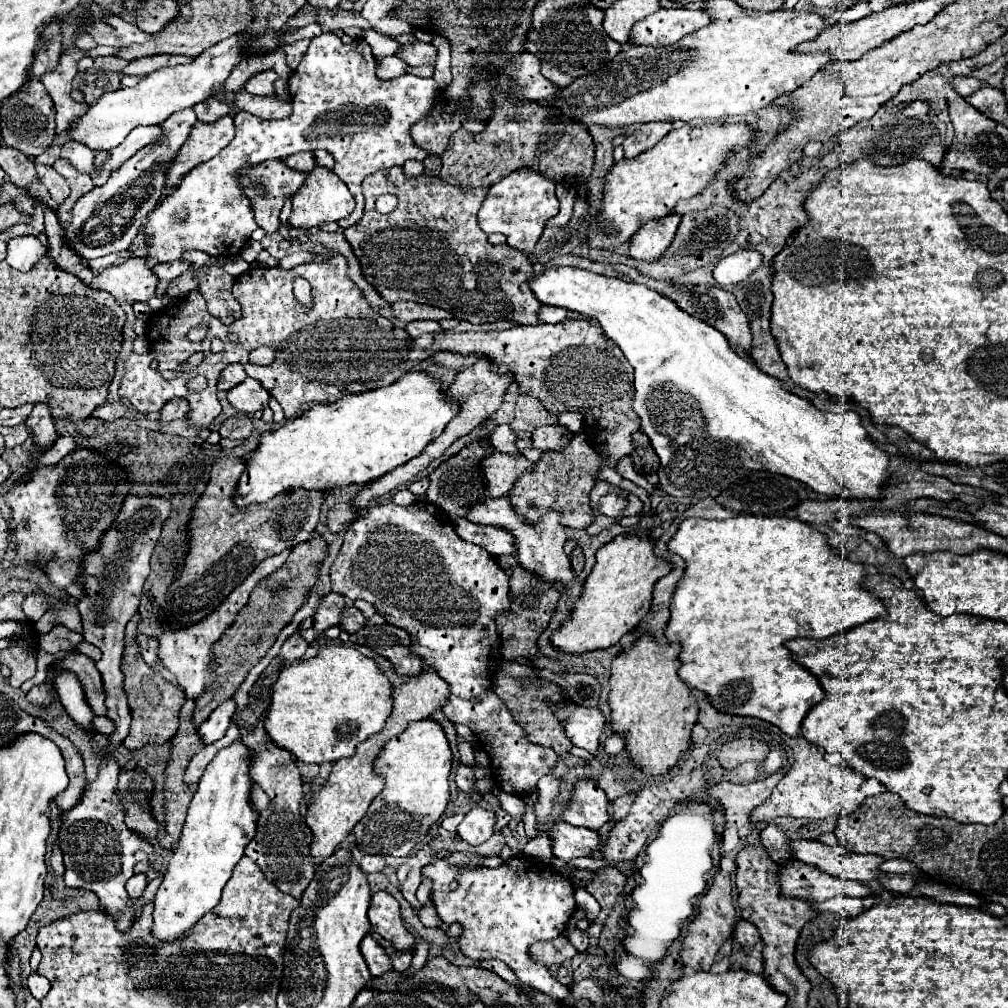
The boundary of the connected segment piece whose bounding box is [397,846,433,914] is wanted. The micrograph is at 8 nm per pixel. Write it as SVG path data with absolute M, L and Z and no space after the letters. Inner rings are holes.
M423 846L415 856L409 856L399 868L397 868L397 878L399 886L403 892L403 898L413 906L413 912L419 914L421 904L415 898L415 892L421 884L421 868L433 858L433 850L429 846Z

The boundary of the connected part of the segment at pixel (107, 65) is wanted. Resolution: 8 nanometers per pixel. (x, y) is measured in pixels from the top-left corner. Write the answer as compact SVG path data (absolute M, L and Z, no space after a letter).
M105 56L105 58L83 58L79 62L79 70L87 70L87 68L99 68L99 70L123 70L127 64L127 60L119 58L119 56Z

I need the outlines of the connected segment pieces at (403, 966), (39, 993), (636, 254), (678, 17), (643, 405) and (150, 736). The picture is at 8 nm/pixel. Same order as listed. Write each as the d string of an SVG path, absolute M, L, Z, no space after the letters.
M397 952L397 954L393 954L393 956L391 956L393 970L397 970L397 972L405 972L405 970L411 966L411 958L413 958L411 952Z
M33 972L33 974L27 976L27 988L33 994L33 998L43 1000L47 996L47 992L49 992L49 980Z
M673 212L663 220L651 220L651 224L643 224L643 228L639 228L639 232L629 240L629 258L647 262L659 260L659 256L671 244L679 220L681 216Z
M671 8L659 10L631 30L631 44L633 46L667 46L675 44L685 34L695 32L697 28L709 22L707 12L687 10L687 8Z
M577 268L537 272L531 280L531 290L541 304L595 318L605 336L621 348L633 366L635 396L631 408L641 420L639 430L647 434L661 460L657 470L661 492L675 498L717 498L739 480L743 470L767 470L803 482L817 494L851 496L859 500L869 496L879 500L881 486L889 476L889 454L879 450L867 436L857 412L823 412L805 398L787 392L779 380L767 376L757 364L737 356L723 334L677 308L667 296L649 290L643 284L623 282Z
M139 614L127 622L125 628L125 650L123 650L123 660L121 660L121 670L125 676L123 690L127 694L127 702L131 708L131 730L129 736L125 738L125 748L129 752L141 750L145 744L165 744L167 740L173 738L179 726L179 710L185 704L183 690L179 690L175 684L167 682L161 674L157 674L151 666L145 664L145 660L139 654L139 646L135 642L137 636L137 624L139 624Z

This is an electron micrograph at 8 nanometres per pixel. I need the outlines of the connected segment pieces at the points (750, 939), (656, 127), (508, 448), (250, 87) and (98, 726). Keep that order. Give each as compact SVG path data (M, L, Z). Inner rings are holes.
M739 920L739 922L735 924L733 938L735 938L735 942L741 944L741 946L755 946L755 944L759 942L759 932L757 932L757 928L755 928L751 922Z
M649 122L649 124L639 126L639 130L635 130L633 134L629 134L623 140L625 158L633 158L633 156L645 152L647 148L653 148L671 130L673 130L671 122Z
M507 424L495 426L495 430L493 430L491 436L489 436L489 442L491 442L499 452L507 452L507 454L515 454L515 452L517 452L515 440L517 440L517 434L515 434Z
M271 70L259 72L259 76L251 76L251 80L247 80L245 90L257 96L273 96L273 82L275 82L277 74Z
M101 716L101 718L93 718L93 730L97 734L111 734L113 732L113 724L107 716Z

